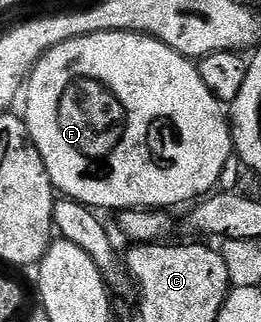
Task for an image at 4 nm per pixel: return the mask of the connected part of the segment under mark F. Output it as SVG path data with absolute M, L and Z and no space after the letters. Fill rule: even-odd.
M130 30L98 32L91 38L66 40L66 44L58 44L50 48L29 74L23 98L23 120L28 125L32 143L42 156L42 164L46 164L46 172L53 187L63 197L73 198L75 202L95 208L97 211L164 210L172 208L168 206L180 206L183 202L191 203L193 200L199 200L217 189L216 181L223 176L224 165L234 158L232 128L226 117L225 103L218 102L215 96L208 92L206 84L202 84L200 79L199 69L194 68L191 61L185 60L182 55L176 53L174 48L162 46L156 38L137 36Z

